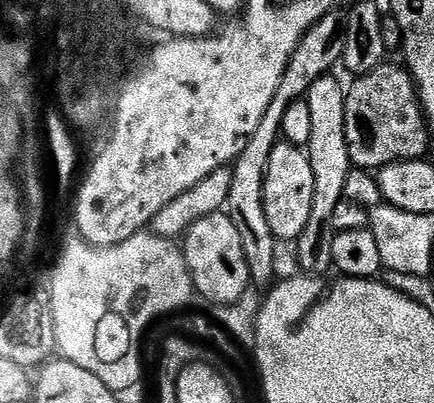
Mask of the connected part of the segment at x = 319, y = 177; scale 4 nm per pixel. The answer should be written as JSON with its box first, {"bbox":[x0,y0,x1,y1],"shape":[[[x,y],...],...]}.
{"bbox":[295,75,354,275],"shape":[[[336,75],[319,77],[310,87],[307,95],[311,116],[310,143],[306,147],[310,159],[310,171],[314,171],[314,203],[310,207],[310,223],[306,223],[306,231],[302,231],[299,241],[295,242],[296,261],[303,272],[308,275],[324,275],[327,269],[333,268],[332,238],[334,230],[332,220],[338,203],[344,200],[346,175],[354,167],[350,159],[350,151],[346,147],[346,99],[345,86],[340,86]]]}

